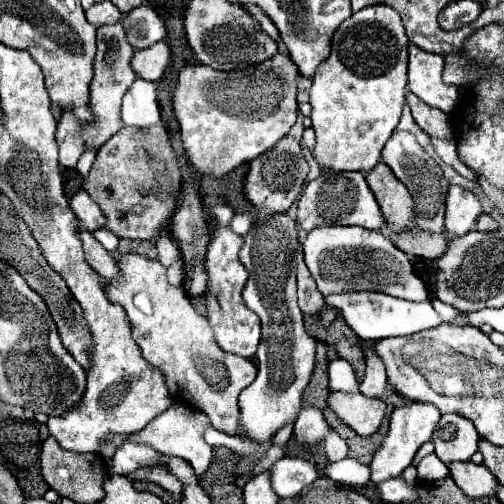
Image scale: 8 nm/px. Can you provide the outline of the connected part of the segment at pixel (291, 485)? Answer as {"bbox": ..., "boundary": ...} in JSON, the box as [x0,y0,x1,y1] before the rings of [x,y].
{"bbox":[270,457,318,497],"boundary":[[[282,457],[270,471],[272,489],[278,497],[294,497],[318,477],[316,467],[300,457]]]}

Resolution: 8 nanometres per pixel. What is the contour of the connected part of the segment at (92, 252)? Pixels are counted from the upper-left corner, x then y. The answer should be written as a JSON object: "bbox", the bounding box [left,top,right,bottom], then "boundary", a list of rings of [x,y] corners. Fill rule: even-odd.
{"bbox":[80,229,118,279],"boundary":[[[80,229],[80,239],[82,239],[82,247],[84,247],[84,257],[90,263],[90,267],[94,271],[98,271],[98,275],[102,275],[104,279],[114,279],[114,275],[118,275],[118,265],[114,261],[114,257],[92,237],[90,231]]]}

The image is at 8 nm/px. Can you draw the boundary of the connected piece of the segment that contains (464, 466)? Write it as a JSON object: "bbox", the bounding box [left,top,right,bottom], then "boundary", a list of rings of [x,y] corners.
{"bbox":[448,461,498,499],"boundary":[[[454,461],[448,463],[448,469],[450,469],[450,477],[466,495],[474,499],[494,495],[498,481],[484,465],[474,465],[472,461]]]}

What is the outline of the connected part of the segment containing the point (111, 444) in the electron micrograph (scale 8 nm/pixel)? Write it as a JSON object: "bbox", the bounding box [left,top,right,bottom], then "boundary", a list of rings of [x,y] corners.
{"bbox":[102,405,212,477],"boundary":[[[170,405],[164,413],[160,413],[158,417],[154,417],[142,431],[134,433],[134,435],[126,435],[126,437],[110,437],[110,441],[102,447],[102,455],[104,457],[112,457],[116,447],[120,443],[124,443],[126,439],[132,439],[132,441],[140,441],[140,443],[148,443],[148,445],[154,445],[154,449],[162,455],[170,455],[170,457],[182,457],[186,459],[196,475],[200,477],[208,465],[210,465],[210,459],[212,459],[212,447],[204,441],[204,431],[210,427],[210,419],[204,411],[190,411],[182,405]]]}

